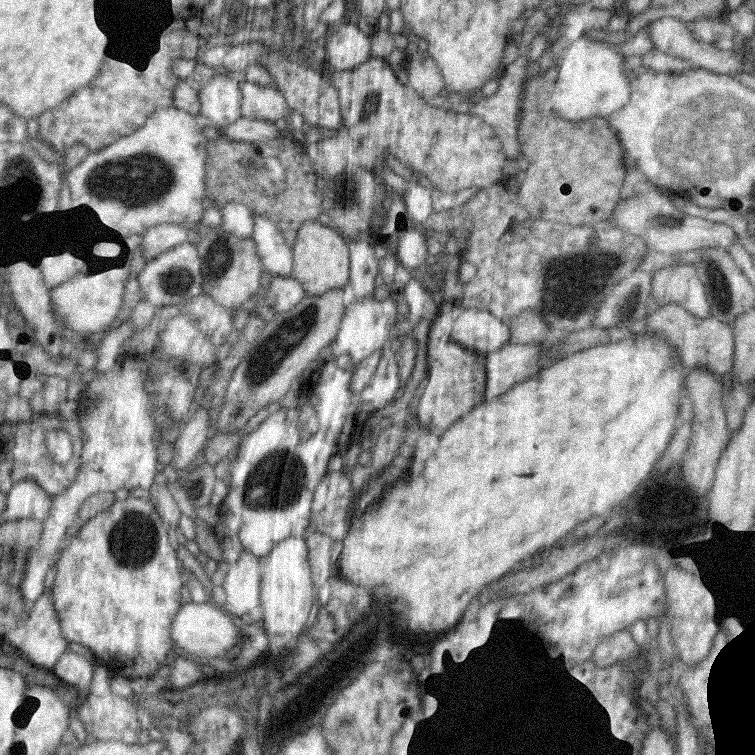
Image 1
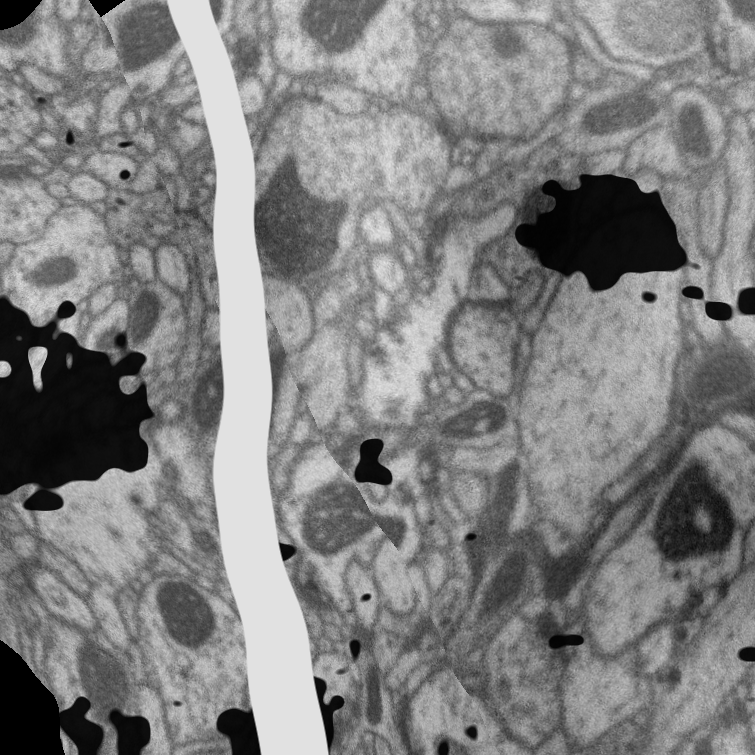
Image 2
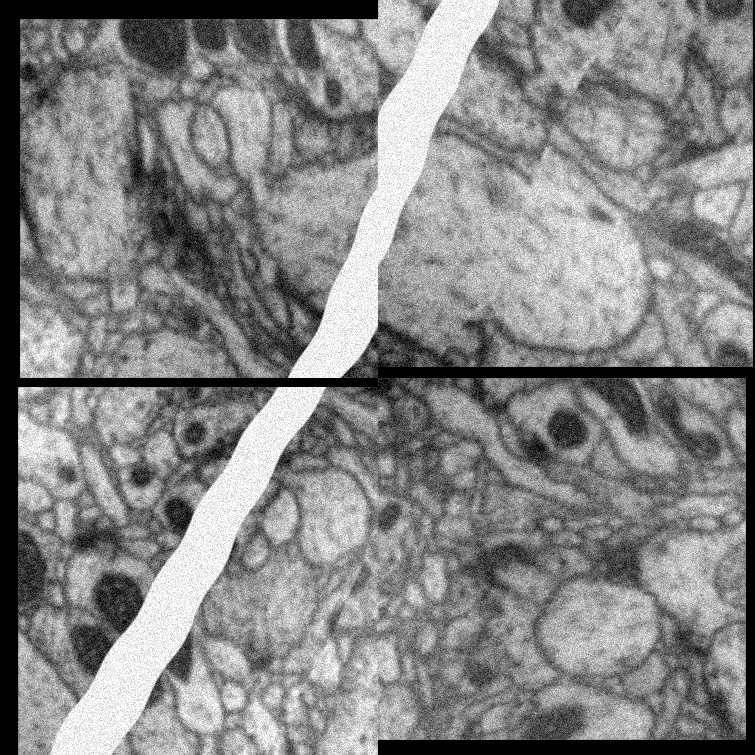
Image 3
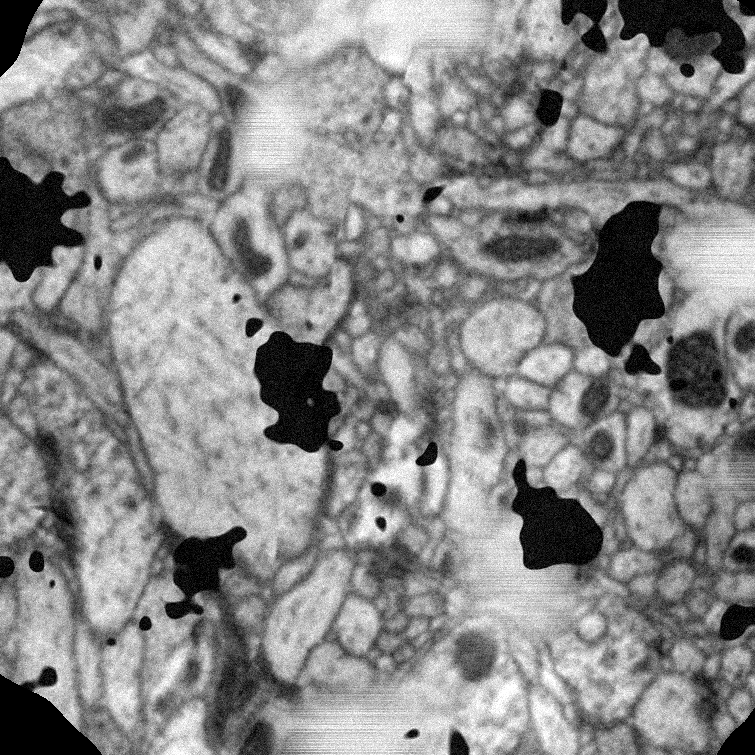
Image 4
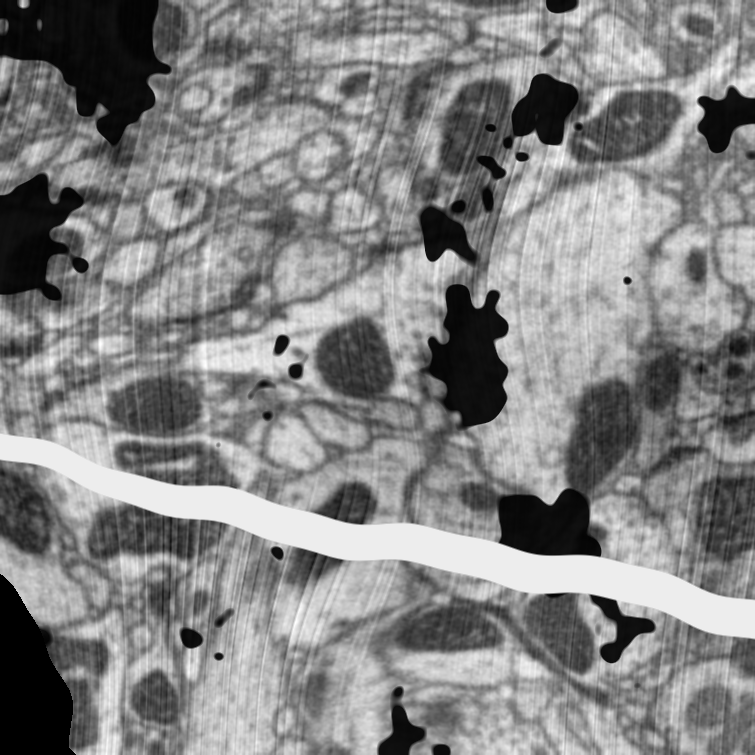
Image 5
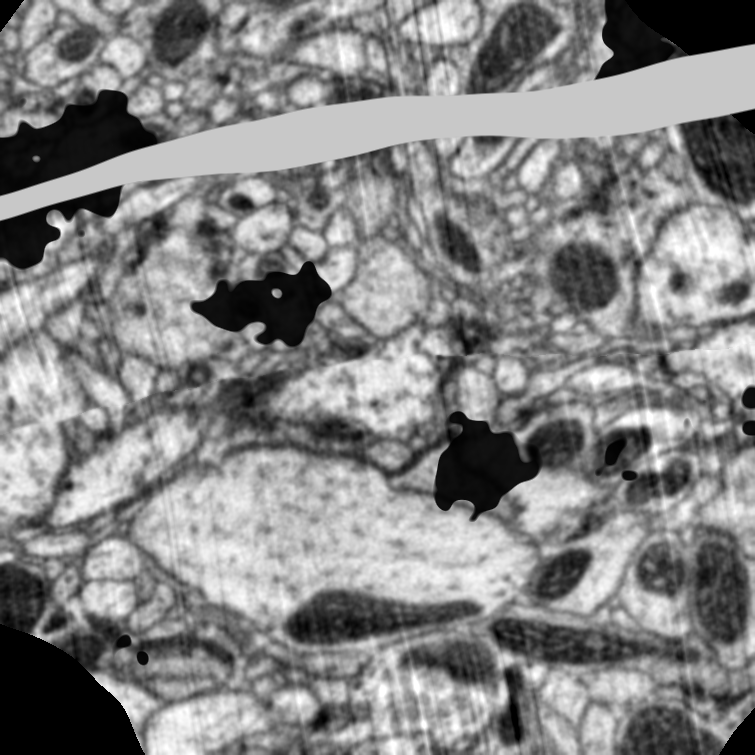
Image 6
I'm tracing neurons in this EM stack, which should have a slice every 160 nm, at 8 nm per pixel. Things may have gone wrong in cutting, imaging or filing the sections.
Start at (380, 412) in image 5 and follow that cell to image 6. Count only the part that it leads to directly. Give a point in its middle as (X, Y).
(389, 457)

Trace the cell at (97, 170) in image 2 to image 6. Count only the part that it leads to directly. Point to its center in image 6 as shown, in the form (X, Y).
(439, 89)

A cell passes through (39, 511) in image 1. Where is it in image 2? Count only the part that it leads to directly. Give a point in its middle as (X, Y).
(65, 603)

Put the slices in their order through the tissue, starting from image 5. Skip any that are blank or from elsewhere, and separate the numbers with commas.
5, 6, 3, 4, 1, 2

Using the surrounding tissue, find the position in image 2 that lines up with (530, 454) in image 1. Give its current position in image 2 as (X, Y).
(585, 389)

